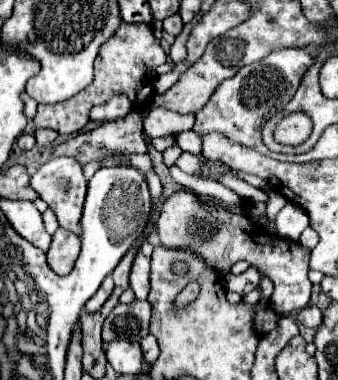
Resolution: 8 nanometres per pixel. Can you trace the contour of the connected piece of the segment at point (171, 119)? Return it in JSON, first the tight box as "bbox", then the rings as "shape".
{"bbox":[145,107,195,137],"shape":[[[157,107],[145,117],[145,133],[149,137],[167,137],[189,131],[195,123],[195,115],[181,115],[167,107]]]}

